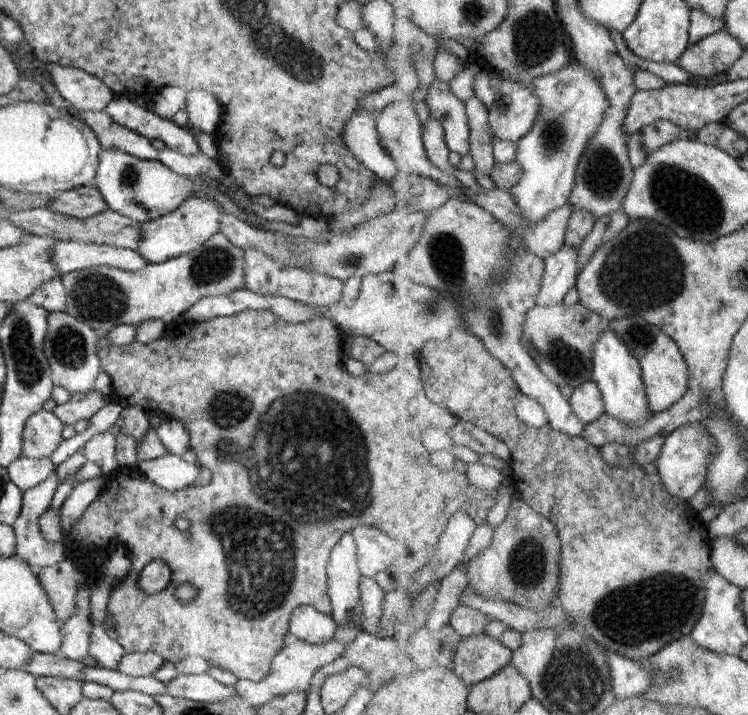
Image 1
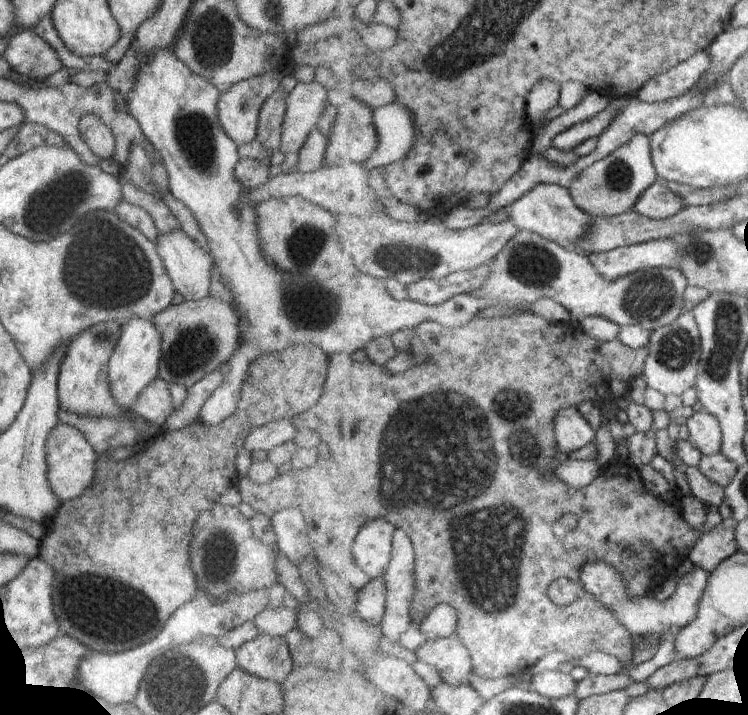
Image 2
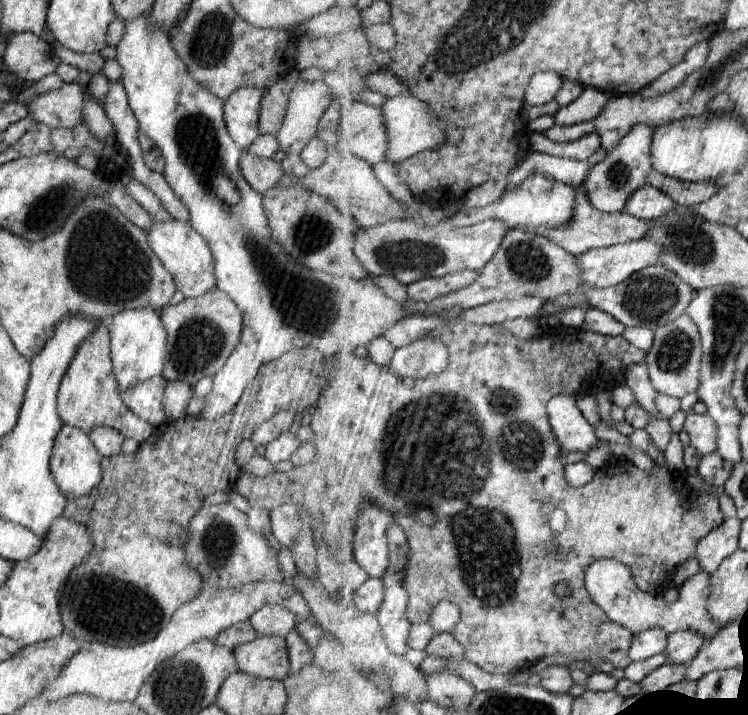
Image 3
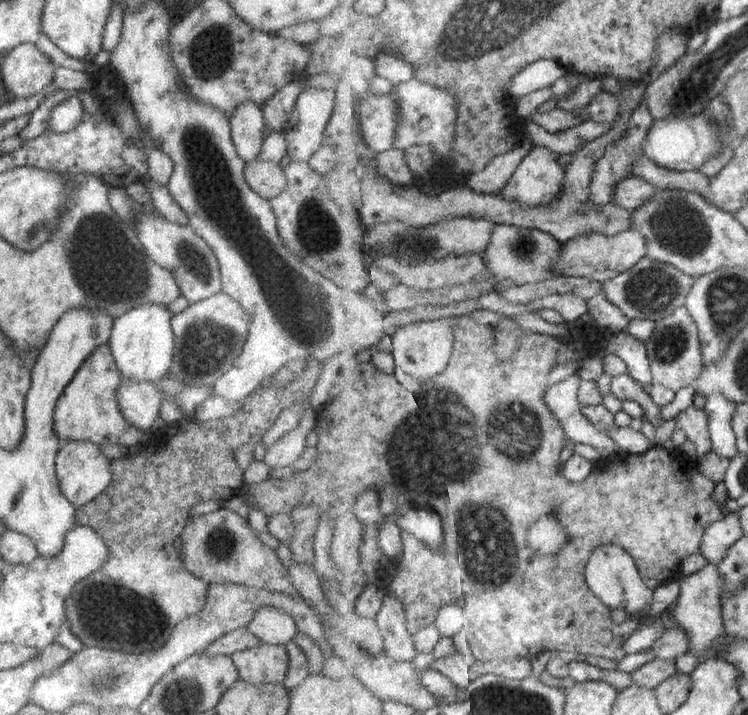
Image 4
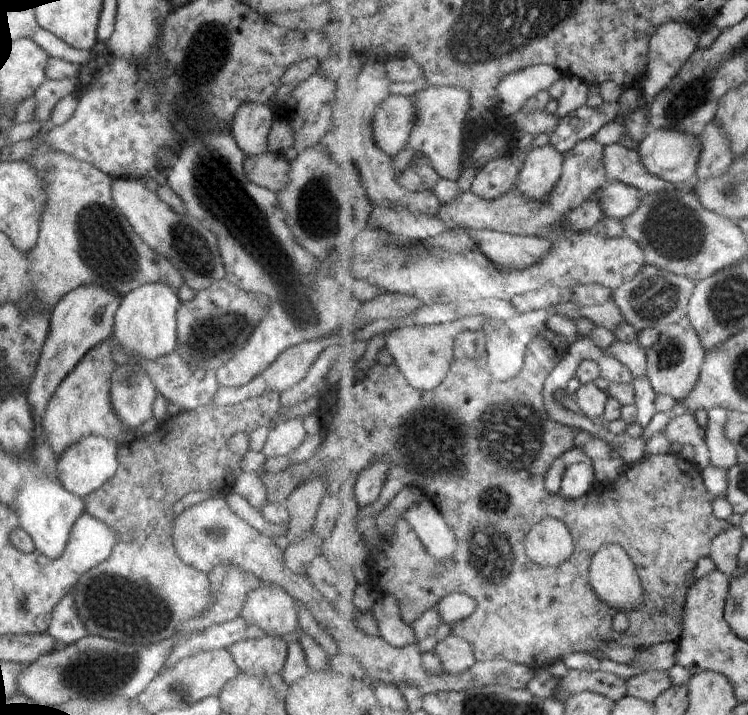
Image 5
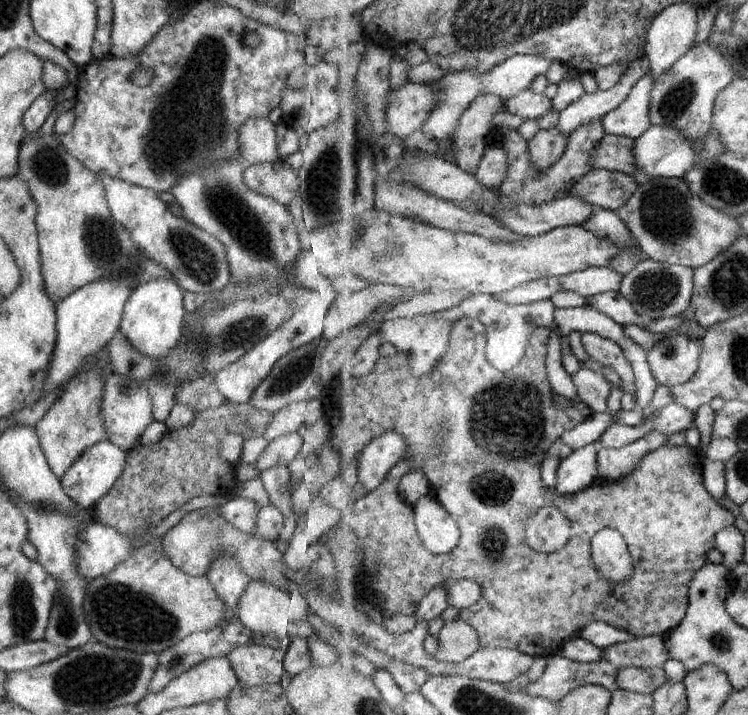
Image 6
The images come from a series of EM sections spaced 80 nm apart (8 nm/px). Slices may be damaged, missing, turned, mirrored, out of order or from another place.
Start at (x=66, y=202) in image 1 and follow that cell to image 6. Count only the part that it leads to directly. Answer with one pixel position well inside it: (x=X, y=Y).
(x=606, y=190)

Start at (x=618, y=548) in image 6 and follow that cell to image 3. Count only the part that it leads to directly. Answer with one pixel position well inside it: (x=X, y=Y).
(x=610, y=583)

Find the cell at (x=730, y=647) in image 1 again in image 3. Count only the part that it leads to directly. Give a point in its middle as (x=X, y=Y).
(x=27, y=606)

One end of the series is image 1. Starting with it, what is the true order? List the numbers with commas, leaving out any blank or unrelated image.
1, 2, 3, 4, 5, 6

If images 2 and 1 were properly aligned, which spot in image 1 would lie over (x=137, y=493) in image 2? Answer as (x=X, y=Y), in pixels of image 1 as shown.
(x=610, y=493)

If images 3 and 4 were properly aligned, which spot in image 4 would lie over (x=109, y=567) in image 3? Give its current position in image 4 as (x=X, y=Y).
(x=110, y=575)

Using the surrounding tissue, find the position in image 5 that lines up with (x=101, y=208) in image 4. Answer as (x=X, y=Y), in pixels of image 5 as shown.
(x=100, y=200)

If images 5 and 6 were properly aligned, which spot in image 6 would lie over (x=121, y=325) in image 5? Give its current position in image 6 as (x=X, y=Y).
(x=121, y=334)

